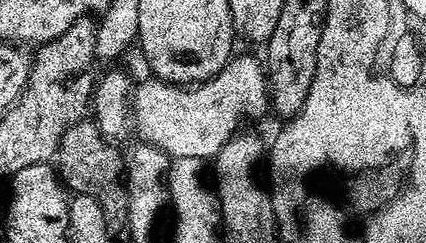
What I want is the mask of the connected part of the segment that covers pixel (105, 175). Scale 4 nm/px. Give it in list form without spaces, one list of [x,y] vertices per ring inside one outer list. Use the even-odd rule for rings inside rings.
[[[80,120],[68,126],[59,141],[57,170],[68,191],[88,194],[102,202],[109,211],[112,223],[124,221],[127,213],[127,187],[125,185],[125,158],[119,155],[118,145],[112,144],[99,133],[91,120]]]

